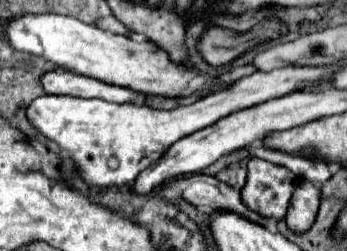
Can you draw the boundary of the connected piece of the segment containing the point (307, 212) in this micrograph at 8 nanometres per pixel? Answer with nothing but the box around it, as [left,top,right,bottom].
[285,181,319,233]

